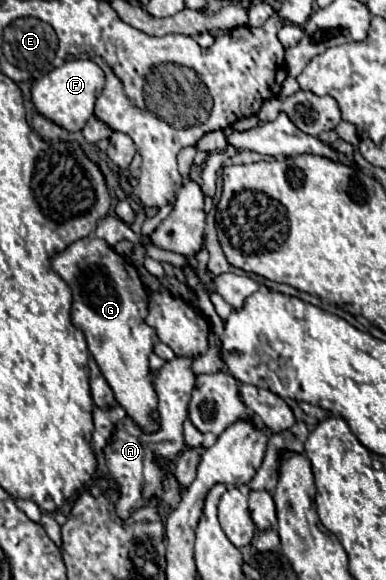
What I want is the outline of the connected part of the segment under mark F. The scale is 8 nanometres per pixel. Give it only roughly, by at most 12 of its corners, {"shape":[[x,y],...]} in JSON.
{"shape":[[72,59],[32,87],[38,113],[80,131],[94,113],[104,71]]}

